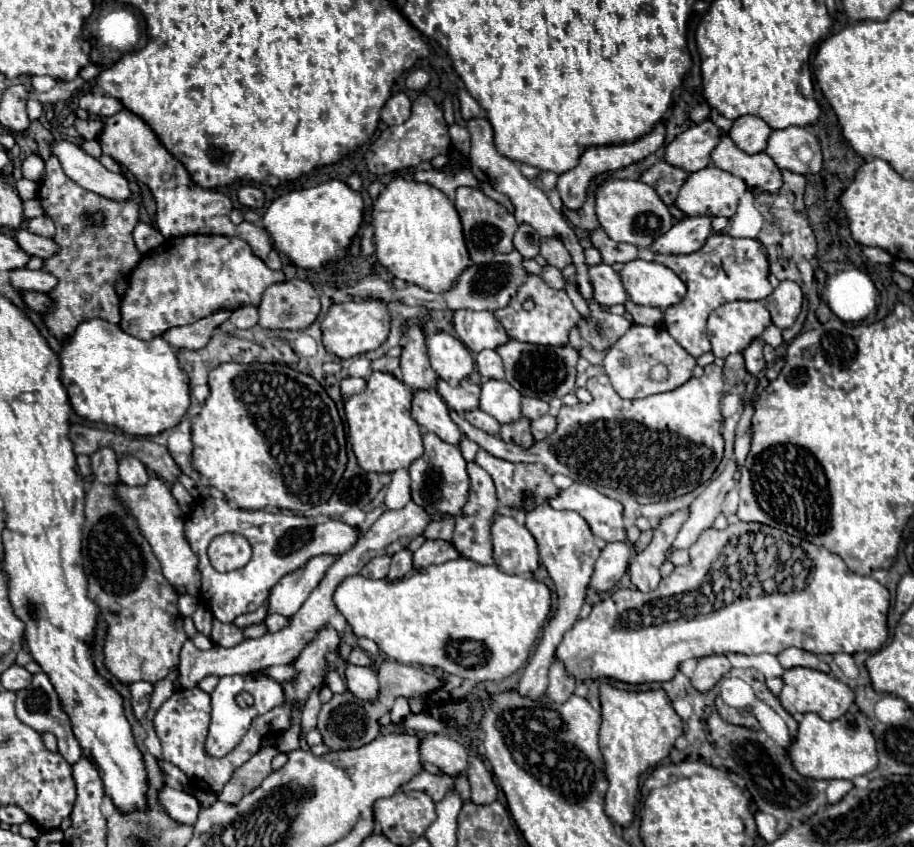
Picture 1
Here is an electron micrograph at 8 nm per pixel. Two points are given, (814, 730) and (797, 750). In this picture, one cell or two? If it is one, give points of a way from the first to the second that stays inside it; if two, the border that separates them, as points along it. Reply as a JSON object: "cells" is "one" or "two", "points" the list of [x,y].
{"cells":"one","points":[[807,740]]}

